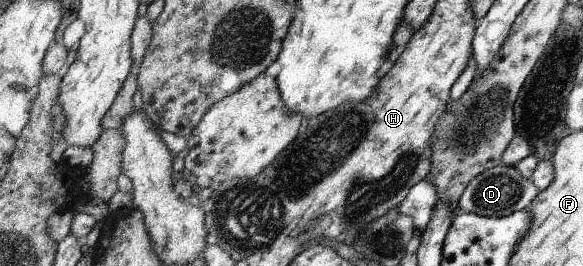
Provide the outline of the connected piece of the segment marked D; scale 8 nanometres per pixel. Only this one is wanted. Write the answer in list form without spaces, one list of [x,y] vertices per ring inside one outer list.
[[[501,163],[472,179],[461,194],[458,204],[461,212],[479,214],[480,216],[503,217],[525,210],[539,192],[530,179],[525,179],[519,173],[516,166],[506,166]]]

